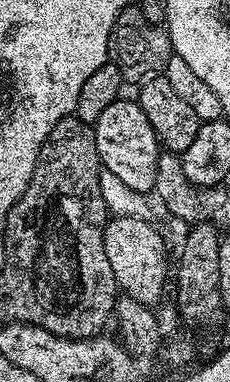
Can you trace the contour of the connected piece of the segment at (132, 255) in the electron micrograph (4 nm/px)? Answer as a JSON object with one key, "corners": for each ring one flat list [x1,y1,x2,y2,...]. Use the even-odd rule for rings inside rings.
{"corners":[[138,215,113,216,102,234,104,253,108,253,121,294,147,305,155,305,161,301,162,290,166,287,166,245,161,233,142,218]]}

